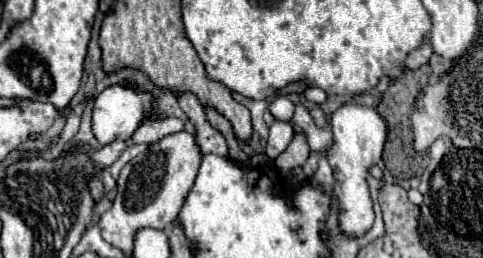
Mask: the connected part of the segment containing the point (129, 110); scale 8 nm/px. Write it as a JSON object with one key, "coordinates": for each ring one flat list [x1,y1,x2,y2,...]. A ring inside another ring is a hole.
{"coordinates":[[121,81,115,83,111,87,107,87,105,91,101,91,95,97,95,105,93,105,93,117,91,117,91,129,95,139,101,145,109,145,117,139,129,139,133,135,133,131,143,123,143,119,147,117,147,113,151,111,155,97,147,91,139,91,131,81]]}

